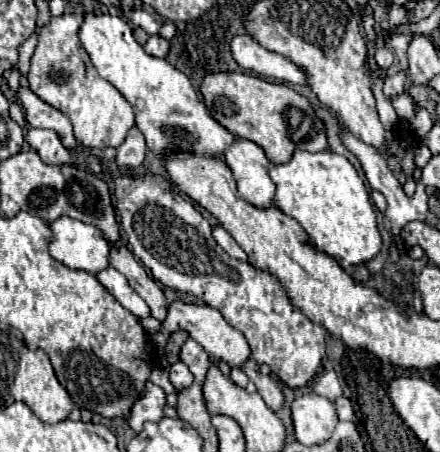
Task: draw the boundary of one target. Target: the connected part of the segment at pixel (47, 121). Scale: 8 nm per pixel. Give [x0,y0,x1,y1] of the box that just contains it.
[18,88,80,150]

